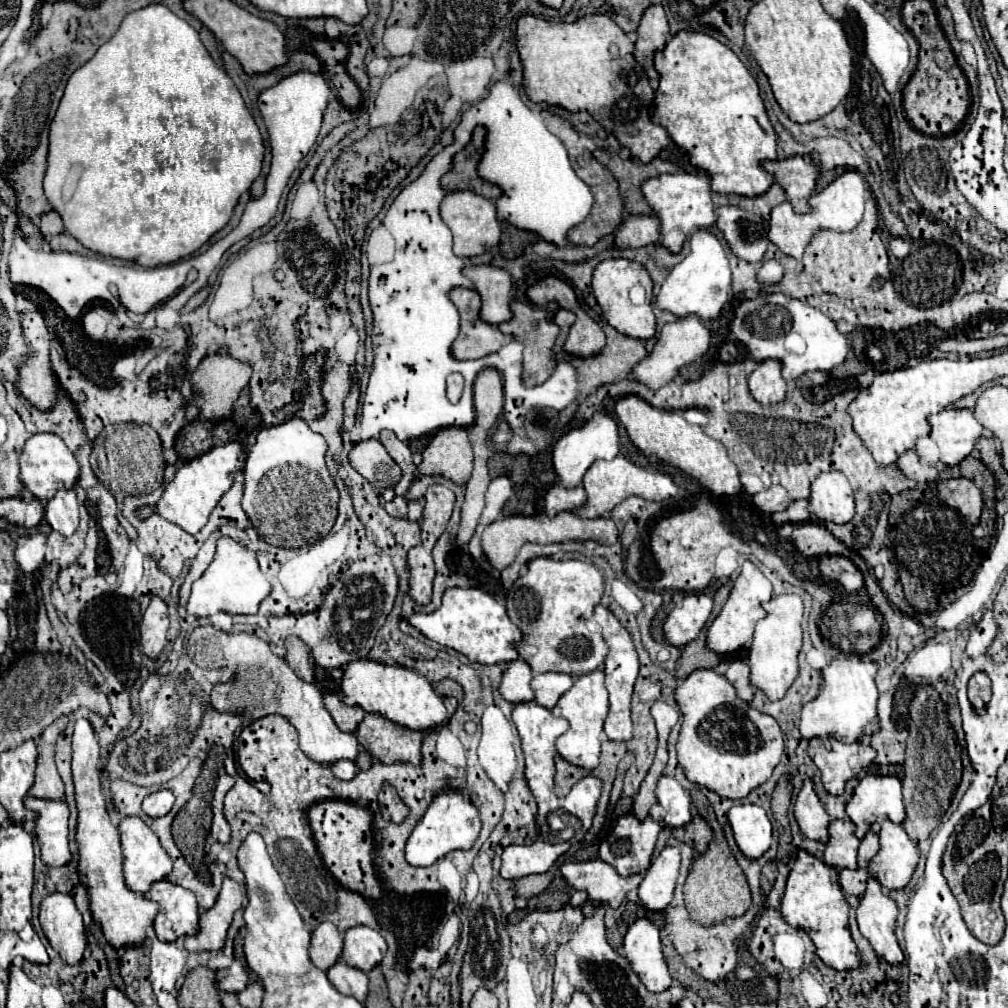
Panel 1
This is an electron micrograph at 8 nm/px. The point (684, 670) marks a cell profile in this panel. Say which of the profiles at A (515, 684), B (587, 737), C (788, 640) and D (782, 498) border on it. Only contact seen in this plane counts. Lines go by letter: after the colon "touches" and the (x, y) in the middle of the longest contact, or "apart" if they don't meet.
A: apart
B: apart
C: apart
D: apart

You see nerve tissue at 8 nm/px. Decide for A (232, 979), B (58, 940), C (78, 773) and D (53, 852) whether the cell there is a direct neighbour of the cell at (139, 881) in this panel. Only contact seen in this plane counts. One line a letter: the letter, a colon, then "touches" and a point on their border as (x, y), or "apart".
A: apart
B: apart
C: touches (122, 863)
D: apart

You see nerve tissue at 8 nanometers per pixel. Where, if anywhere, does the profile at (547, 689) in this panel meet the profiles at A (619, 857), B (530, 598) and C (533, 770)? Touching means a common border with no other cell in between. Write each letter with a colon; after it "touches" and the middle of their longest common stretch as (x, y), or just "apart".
A: apart
B: touches (555, 672)
C: touches (541, 705)

